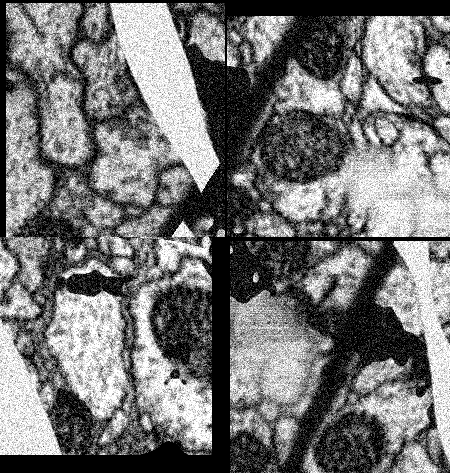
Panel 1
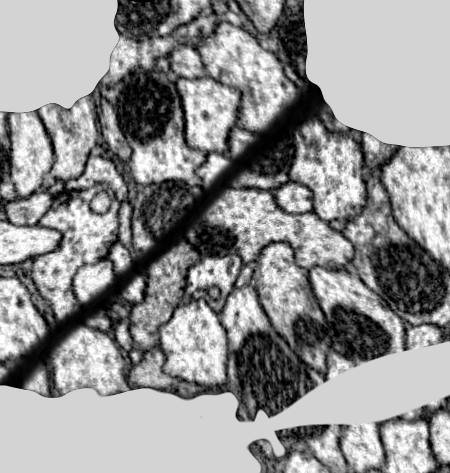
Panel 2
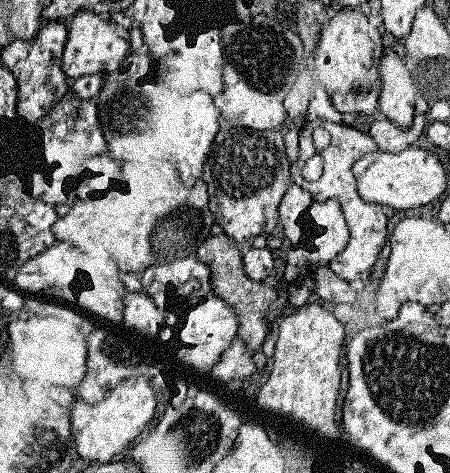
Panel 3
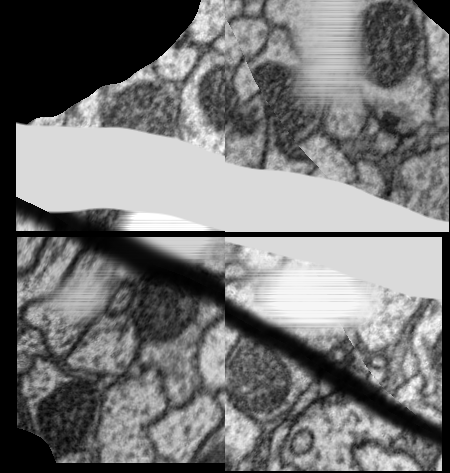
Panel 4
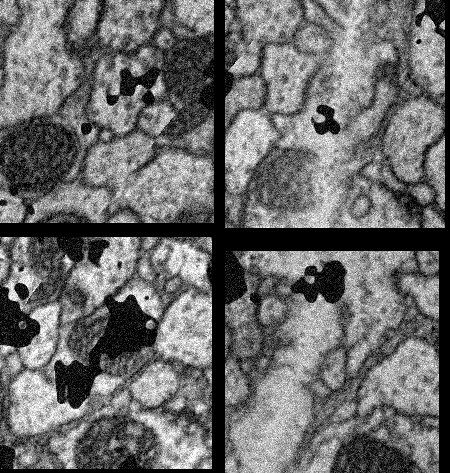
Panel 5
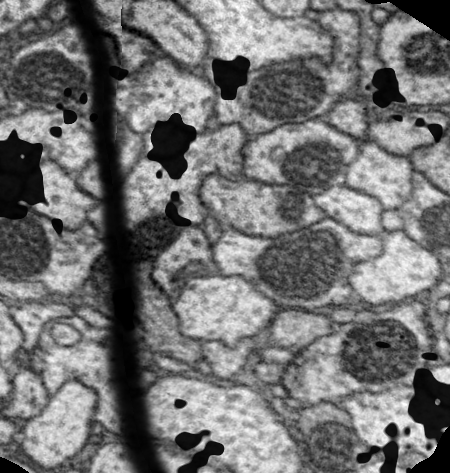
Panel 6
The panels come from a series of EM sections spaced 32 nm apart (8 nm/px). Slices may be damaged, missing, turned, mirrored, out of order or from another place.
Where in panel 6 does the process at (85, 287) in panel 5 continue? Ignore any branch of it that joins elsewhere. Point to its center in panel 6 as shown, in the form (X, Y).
(266, 211)

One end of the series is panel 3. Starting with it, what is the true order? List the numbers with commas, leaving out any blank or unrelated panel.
3, 1, 6, 2, 4, 5

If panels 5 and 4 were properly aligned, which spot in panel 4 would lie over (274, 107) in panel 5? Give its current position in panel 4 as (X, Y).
(208, 401)

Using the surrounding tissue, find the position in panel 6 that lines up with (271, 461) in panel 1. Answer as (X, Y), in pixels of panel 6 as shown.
(436, 250)

